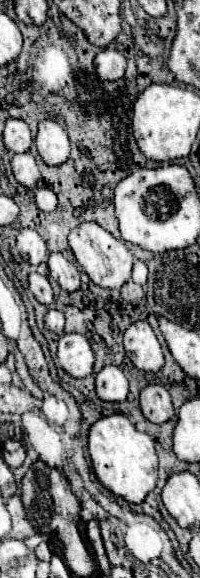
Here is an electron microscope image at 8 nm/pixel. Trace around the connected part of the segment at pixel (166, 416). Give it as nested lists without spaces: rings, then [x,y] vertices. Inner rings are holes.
[[[147,385],[141,389],[141,411],[151,423],[165,423],[175,415],[171,395],[161,385]]]

